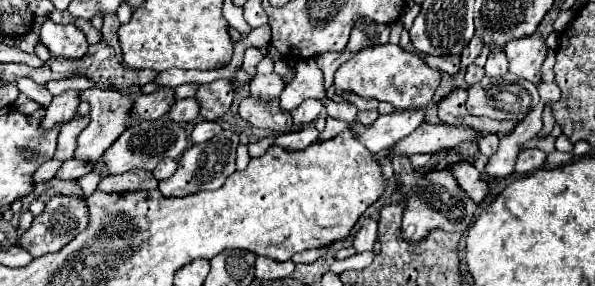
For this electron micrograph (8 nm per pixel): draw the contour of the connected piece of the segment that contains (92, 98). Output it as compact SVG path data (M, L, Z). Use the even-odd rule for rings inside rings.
M98 87L84 89L84 91L80 91L78 97L80 97L80 101L90 103L92 113L90 113L88 127L78 137L78 147L74 151L74 159L80 159L84 163L94 163L96 165L100 161L104 149L108 149L108 145L112 145L112 141L116 141L116 137L124 131L128 111L130 111L130 105L132 105L132 97L120 95L118 91L104 91L104 89L98 89Z

